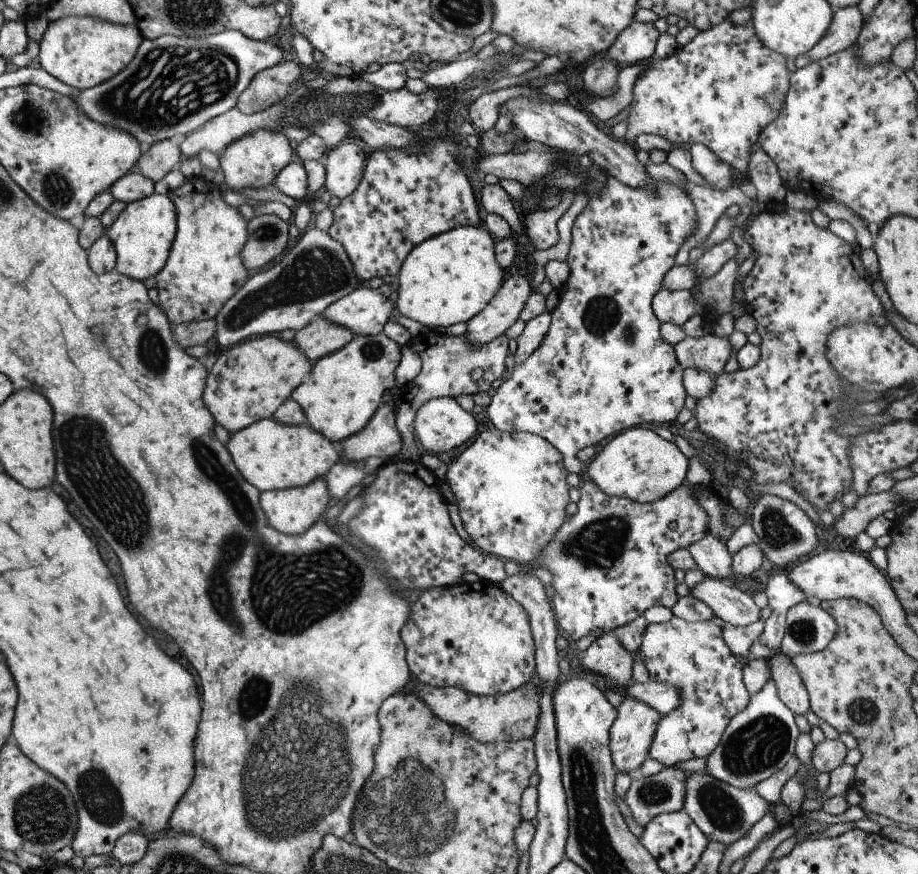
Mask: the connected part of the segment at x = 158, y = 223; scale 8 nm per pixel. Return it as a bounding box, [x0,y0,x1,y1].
[105,194,177,282]

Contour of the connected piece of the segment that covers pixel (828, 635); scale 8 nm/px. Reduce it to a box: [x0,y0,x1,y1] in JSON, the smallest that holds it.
[782,601,837,657]

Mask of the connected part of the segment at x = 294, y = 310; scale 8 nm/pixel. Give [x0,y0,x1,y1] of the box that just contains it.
[215,227,363,348]

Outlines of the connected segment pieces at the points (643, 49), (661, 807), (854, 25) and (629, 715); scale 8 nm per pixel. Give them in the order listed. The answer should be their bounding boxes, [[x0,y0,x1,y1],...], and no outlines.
[[608,20,660,66],[625,767,690,827],[806,5,863,62],[609,696,661,774]]

